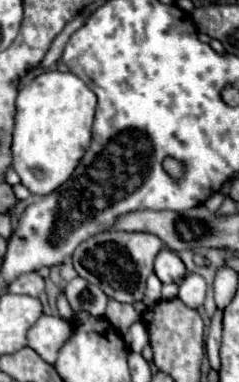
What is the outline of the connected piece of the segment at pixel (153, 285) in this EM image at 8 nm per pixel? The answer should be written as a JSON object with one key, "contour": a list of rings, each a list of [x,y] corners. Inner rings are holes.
{"contour":[[[151,275],[147,279],[147,289],[145,289],[145,301],[143,303],[145,305],[153,305],[159,299],[161,299],[161,281],[155,275]]]}

